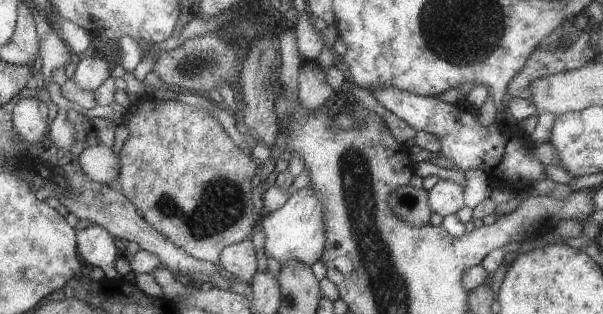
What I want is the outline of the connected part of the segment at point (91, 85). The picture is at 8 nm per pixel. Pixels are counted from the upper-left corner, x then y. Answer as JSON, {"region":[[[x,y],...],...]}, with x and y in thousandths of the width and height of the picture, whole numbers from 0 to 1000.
{"region":[[[146,166],[128,191],[128,217],[121,245],[128,274],[134,277],[136,287],[156,293],[186,239],[182,213],[177,188],[167,172],[153,175],[151,166]]]}

